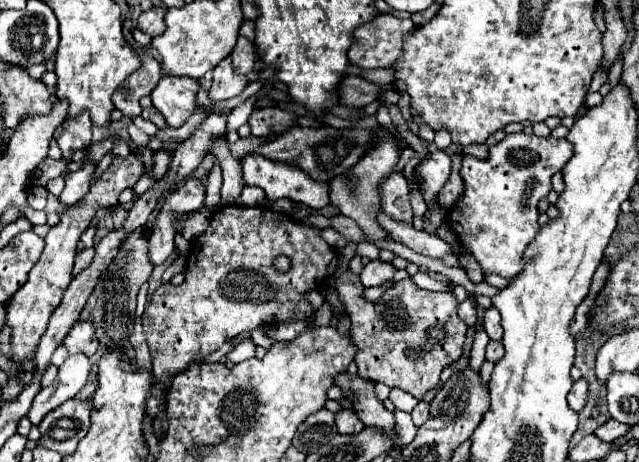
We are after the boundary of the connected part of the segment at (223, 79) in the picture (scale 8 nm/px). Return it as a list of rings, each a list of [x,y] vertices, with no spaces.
[[[228,55],[214,69],[214,81],[212,81],[212,87],[208,91],[208,97],[214,101],[232,99],[232,97],[240,95],[248,87],[248,83],[250,83],[248,77],[234,73],[232,63],[230,63],[230,55]]]

